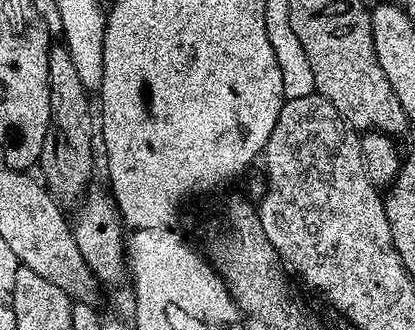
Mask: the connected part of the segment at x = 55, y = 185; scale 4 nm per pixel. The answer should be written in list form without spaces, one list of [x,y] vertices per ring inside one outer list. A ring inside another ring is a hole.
[[[63,44],[48,48],[48,83],[50,84],[50,124],[46,144],[42,144],[39,173],[57,199],[79,199],[88,189],[92,178],[92,138],[94,142],[94,102],[82,84],[70,60],[70,52]],[[92,178],[92,179],[91,179]]]

